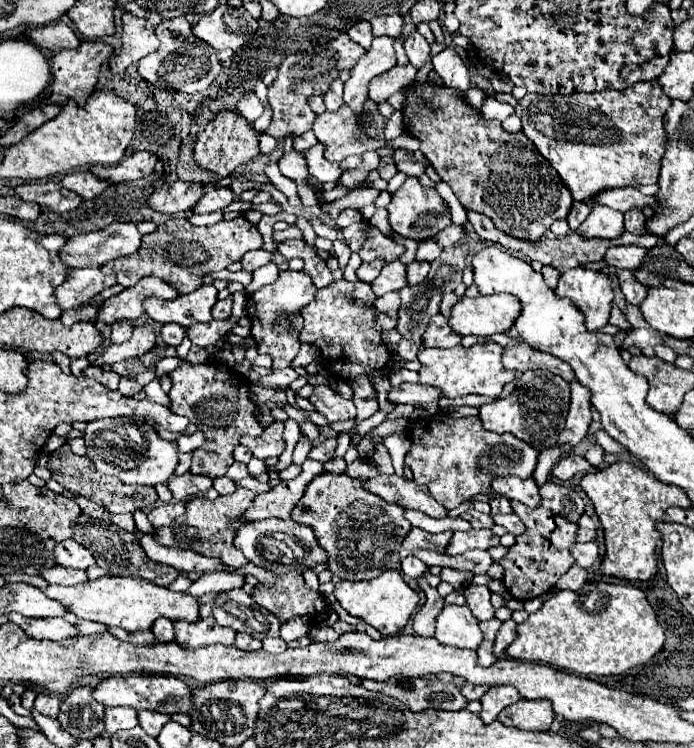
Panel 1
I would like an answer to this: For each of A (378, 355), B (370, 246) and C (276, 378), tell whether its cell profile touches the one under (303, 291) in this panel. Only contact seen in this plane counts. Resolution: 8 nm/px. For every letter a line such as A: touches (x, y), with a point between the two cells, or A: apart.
A: touches (302, 318)
B: apart
C: touches (281, 368)

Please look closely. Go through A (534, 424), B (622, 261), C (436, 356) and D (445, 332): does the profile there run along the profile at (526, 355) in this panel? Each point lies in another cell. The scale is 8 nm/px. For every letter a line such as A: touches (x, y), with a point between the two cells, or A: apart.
A: touches (546, 371)
B: apart
C: touches (503, 365)
D: apart

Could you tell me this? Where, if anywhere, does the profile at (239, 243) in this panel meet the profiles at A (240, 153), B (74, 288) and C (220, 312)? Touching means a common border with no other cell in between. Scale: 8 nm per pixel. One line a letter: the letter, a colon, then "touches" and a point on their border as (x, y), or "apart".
A: apart
B: touches (109, 272)
C: apart

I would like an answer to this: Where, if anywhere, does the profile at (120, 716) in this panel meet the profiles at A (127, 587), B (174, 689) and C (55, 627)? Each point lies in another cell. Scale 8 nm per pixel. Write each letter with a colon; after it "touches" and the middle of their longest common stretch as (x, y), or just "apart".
A: apart
B: touches (122, 706)
C: apart

